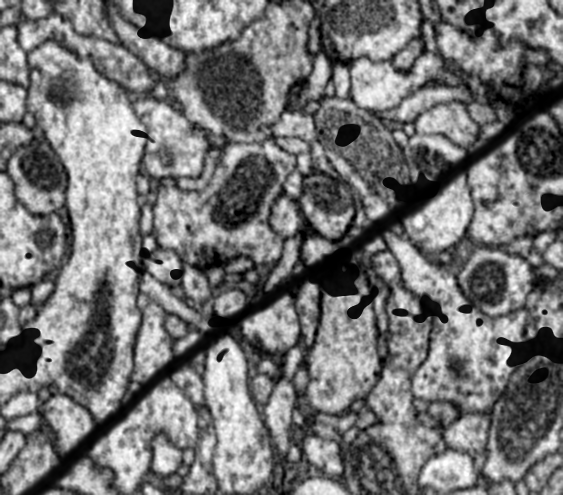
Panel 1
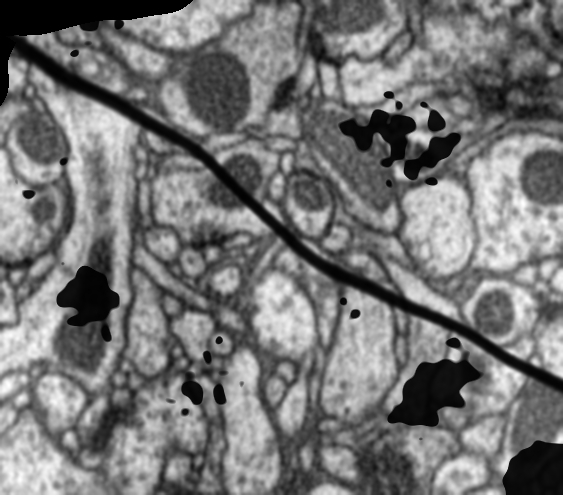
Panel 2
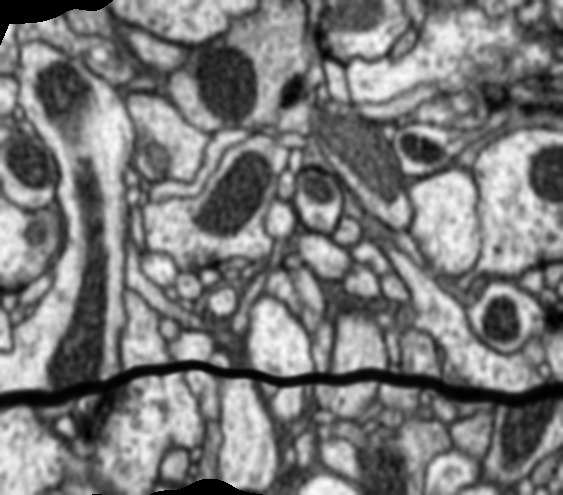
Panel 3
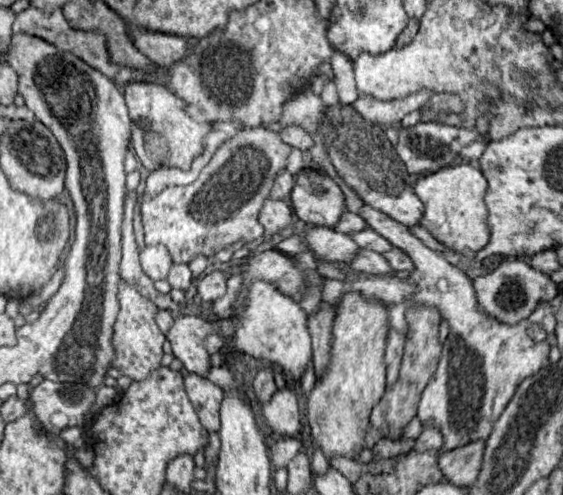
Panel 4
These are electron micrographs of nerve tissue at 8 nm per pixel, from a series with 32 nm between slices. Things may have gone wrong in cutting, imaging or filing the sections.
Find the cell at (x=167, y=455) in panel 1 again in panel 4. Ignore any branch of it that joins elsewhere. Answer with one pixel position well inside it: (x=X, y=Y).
(x=181, y=472)

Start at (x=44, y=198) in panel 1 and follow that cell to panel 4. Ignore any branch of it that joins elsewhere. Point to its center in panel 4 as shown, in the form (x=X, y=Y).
(x=32, y=159)

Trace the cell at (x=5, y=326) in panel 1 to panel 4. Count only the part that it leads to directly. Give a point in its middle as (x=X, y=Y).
(x=2, y=331)

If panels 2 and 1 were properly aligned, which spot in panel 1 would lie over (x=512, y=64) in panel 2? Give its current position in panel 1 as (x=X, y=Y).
(x=529, y=77)

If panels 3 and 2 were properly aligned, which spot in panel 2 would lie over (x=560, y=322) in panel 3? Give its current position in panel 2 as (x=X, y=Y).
(x=553, y=313)

